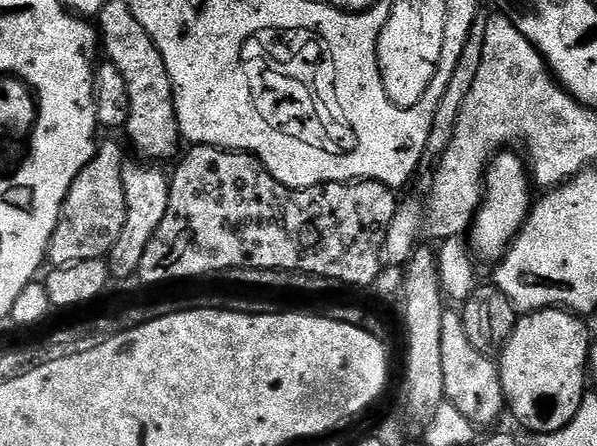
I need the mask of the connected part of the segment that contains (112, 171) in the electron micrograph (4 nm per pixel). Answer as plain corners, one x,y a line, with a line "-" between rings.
103,141
94,154
94,159
81,170
62,205
60,220
50,241
48,262
51,267
71,266
84,260
105,259
112,244
124,228
126,205
124,204
124,184
122,150
114,142

